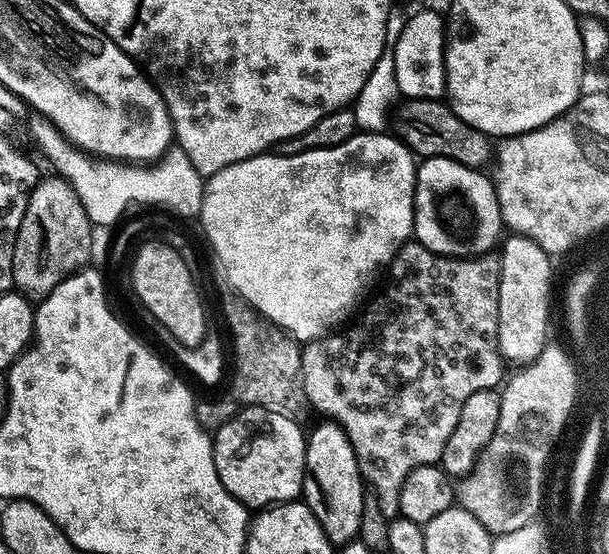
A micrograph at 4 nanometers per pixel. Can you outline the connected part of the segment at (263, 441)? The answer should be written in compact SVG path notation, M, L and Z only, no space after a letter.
M247 408L236 413L220 430L214 431L215 467L221 484L248 508L266 508L278 502L293 502L302 495L303 476L307 464L307 440L304 427L289 416L269 412L269 408Z

